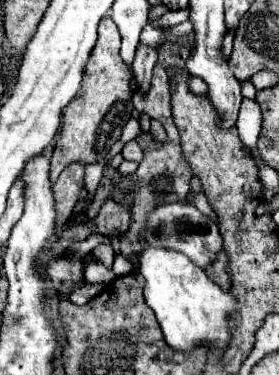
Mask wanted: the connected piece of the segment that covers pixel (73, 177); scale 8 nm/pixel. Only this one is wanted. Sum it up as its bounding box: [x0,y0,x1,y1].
[52,165,84,231]

